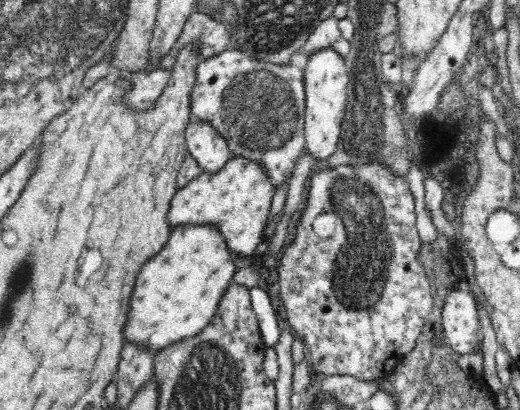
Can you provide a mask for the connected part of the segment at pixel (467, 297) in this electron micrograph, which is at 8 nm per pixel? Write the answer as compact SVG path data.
M450 290L442 308L442 327L444 342L459 356L479 349L482 332L472 290Z

